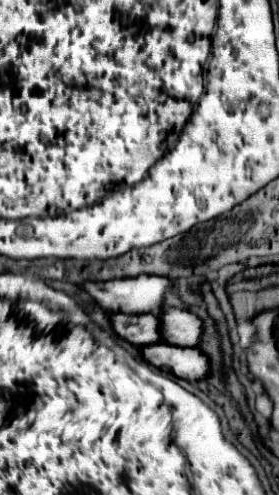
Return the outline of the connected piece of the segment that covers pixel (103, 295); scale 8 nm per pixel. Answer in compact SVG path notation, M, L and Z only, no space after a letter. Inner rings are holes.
M136 276L108 282L86 282L84 290L106 310L124 314L160 314L166 306L170 280L162 276Z

